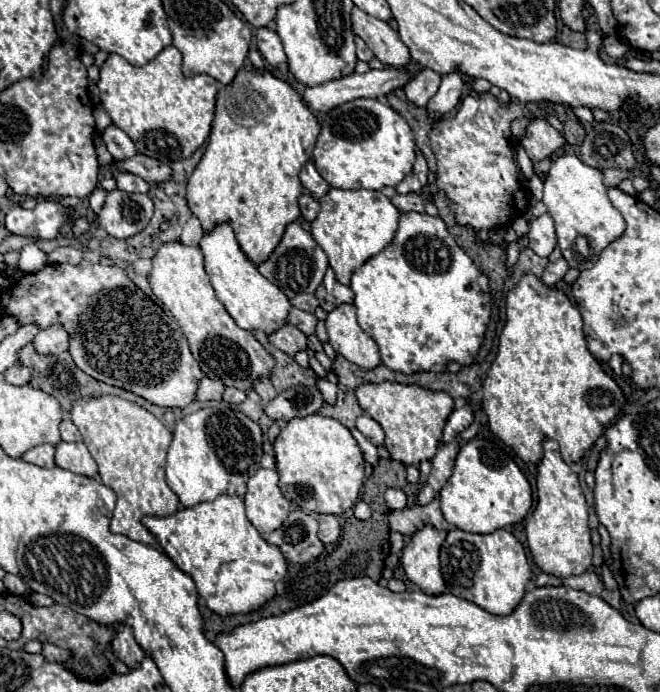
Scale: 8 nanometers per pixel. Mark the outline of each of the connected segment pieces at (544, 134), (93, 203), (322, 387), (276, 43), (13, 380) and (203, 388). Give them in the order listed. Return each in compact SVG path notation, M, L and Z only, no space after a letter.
M532 118L532 122L526 128L526 134L522 138L522 146L524 146L526 154L530 156L530 160L534 160L534 162L548 158L562 144L564 144L564 138L544 118Z
M96 188L92 194L90 194L90 208L94 210L94 214L98 216L98 212L102 210L102 204L104 204L104 198L106 198L106 190L102 190L102 188Z
M318 378L317 387L321 391L326 402L329 404L335 404L338 391L336 384L331 383L328 380Z
M270 26L258 28L256 40L258 40L258 50L260 50L260 54L264 56L264 60L266 60L270 66L276 68L278 64L286 62L286 54L284 54L284 48L282 48L282 40L280 40L280 36L278 36Z
M14 364L14 366L10 366L10 368L4 372L4 378L6 378L10 384L24 386L24 384L30 382L30 370L24 368L24 364Z
M204 376L196 392L196 398L198 400L222 400L222 392L224 392L224 384L220 380L212 380Z

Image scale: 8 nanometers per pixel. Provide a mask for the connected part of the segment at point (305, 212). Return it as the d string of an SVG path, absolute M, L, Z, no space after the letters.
M304 192L304 194L300 196L300 212L302 212L302 218L304 218L306 222L312 222L312 220L316 218L318 210L320 210L318 200L314 200L308 192Z

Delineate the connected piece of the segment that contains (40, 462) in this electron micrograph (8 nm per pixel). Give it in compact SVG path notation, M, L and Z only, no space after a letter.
M40 444L32 450L28 450L22 456L22 460L36 464L36 466L44 466L44 468L54 468L54 452L56 452L56 448L52 444Z

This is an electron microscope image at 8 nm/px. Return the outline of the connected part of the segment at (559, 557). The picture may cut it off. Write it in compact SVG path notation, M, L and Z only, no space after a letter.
M544 438L542 448L544 454L538 462L538 476L536 476L538 504L532 512L532 518L526 520L528 548L534 556L536 566L542 572L554 574L558 578L584 574L592 564L592 542L590 542L586 498L582 494L578 476L562 460L558 442L552 438Z

